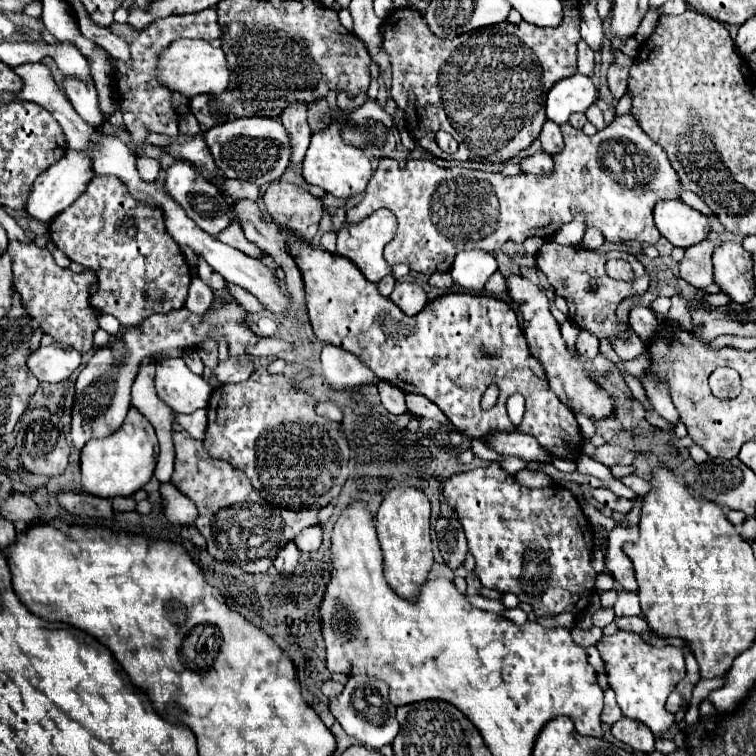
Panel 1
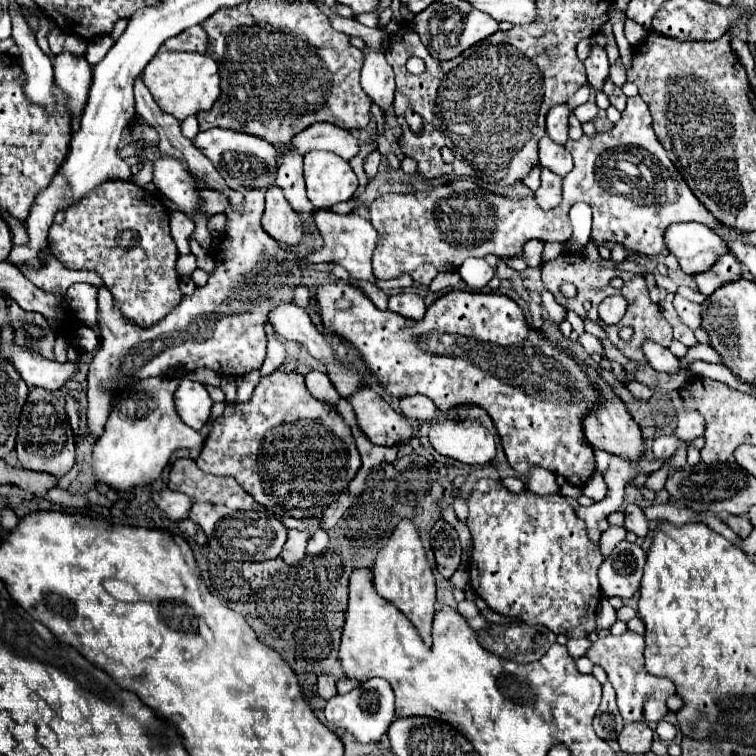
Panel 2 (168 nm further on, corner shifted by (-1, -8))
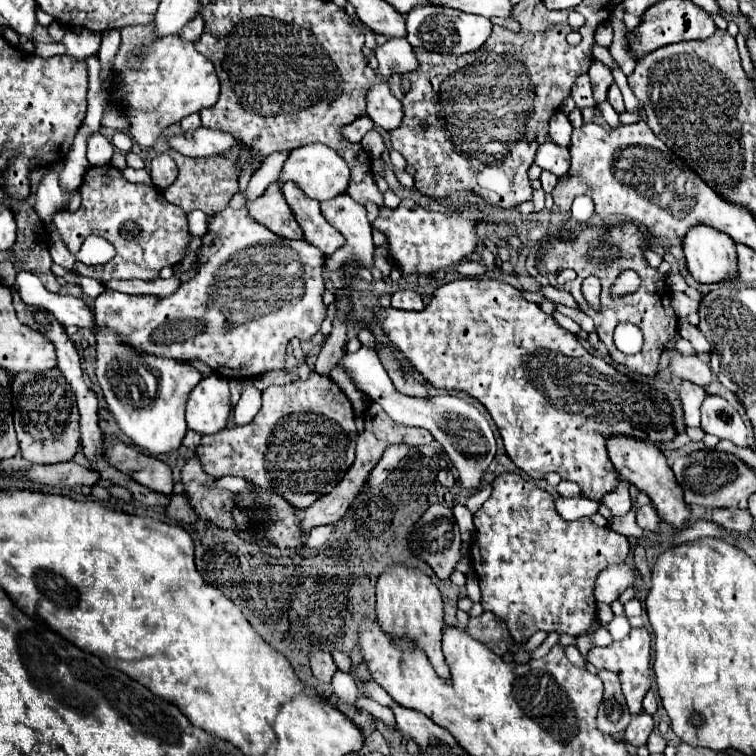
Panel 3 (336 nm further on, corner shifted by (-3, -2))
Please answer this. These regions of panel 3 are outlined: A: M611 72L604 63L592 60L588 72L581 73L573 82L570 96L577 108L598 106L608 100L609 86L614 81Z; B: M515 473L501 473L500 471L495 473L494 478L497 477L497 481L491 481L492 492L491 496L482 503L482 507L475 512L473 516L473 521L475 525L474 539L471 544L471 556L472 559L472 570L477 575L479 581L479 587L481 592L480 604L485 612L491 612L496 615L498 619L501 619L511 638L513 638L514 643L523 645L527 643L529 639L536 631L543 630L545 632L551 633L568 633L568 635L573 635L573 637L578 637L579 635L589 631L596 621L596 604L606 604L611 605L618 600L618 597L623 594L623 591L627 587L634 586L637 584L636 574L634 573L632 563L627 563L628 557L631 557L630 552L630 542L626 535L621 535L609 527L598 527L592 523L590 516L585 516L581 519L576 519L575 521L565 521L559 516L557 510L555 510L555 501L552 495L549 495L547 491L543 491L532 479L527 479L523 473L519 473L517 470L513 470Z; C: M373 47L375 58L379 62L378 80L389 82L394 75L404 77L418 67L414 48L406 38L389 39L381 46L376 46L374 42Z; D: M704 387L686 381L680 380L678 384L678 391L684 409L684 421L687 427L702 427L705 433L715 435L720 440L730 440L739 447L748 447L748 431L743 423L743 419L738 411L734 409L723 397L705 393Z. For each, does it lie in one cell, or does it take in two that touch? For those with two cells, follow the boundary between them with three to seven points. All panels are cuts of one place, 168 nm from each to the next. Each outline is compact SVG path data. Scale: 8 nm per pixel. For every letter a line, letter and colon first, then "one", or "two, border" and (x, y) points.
A: two, border (588, 72), (592, 96), (596, 105)
B: two, border (625, 562), (609, 565), (596, 576), (592, 588), (592, 595), (596, 603)
C: one
D: two, border (707, 394), (699, 408), (700, 425)

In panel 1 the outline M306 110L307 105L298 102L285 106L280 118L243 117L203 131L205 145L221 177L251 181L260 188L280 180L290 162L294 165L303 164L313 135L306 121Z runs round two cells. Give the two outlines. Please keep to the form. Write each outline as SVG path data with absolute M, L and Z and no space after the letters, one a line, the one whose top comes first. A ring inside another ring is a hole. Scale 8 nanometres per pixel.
M295 103L285 106L280 114L281 125L284 125L291 148L290 161L294 165L303 164L313 132L306 121L307 105Z
M243 117L226 121L203 131L205 145L208 146L214 164L225 179L251 181L264 187L280 180L290 165L291 148L284 125L278 117Z

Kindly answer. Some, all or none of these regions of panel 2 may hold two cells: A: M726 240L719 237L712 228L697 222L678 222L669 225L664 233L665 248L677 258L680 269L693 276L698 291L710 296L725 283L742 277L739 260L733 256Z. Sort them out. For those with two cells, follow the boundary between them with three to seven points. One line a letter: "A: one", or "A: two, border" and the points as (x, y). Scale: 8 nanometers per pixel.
A: two, border (729, 252), (724, 252), (708, 269), (692, 275)

